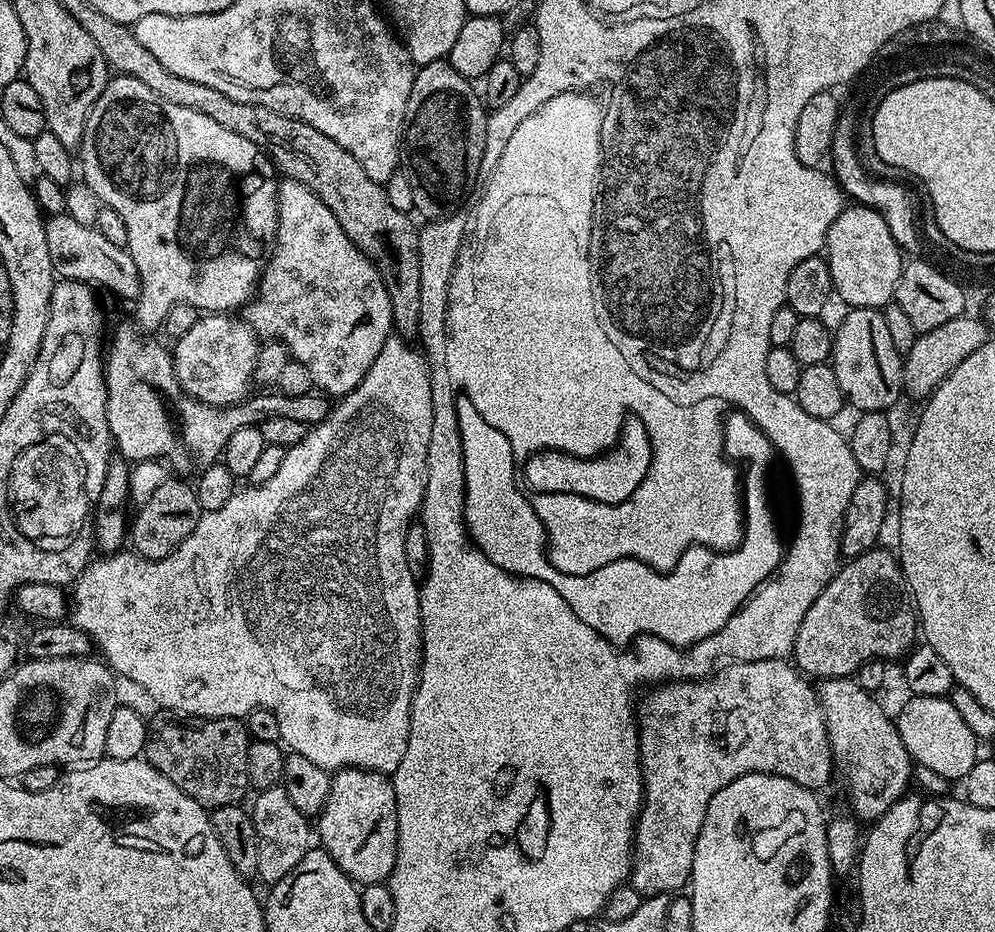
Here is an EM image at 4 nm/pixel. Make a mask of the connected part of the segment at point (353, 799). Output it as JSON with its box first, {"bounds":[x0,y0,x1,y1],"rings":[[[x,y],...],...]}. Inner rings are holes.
{"bounds":[318,768,398,884],"rings":[[[342,768],[332,776],[330,794],[318,817],[318,844],[334,858],[353,884],[382,884],[394,870],[398,854],[396,791],[385,773]]]}

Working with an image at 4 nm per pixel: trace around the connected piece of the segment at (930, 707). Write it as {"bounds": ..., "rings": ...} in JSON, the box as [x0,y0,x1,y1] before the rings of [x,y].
{"bounds":[895,696,978,782],"rings":[[[912,696],[900,708],[900,713],[895,713],[896,729],[906,746],[906,750],[912,755],[916,764],[927,766],[929,770],[934,770],[934,774],[942,774],[949,782],[963,781],[964,775],[974,766],[978,759],[978,741],[974,734],[970,734],[970,729],[966,727],[966,722],[962,722],[962,717],[958,715],[958,710],[954,710],[951,699],[942,696]]]}

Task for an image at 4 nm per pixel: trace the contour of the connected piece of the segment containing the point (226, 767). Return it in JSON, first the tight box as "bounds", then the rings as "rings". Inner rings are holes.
{"bounds":[142,716,250,810],"rings":[[[184,716],[182,720],[184,724],[179,724],[179,722],[176,721],[179,719],[176,718],[168,719],[172,720],[151,721],[150,727],[147,729],[148,738],[142,753],[143,759],[147,760],[148,763],[153,764],[163,776],[170,778],[170,782],[174,782],[174,786],[178,786],[178,790],[182,790],[190,798],[194,798],[194,802],[198,802],[206,810],[215,810],[222,806],[226,806],[227,804],[240,804],[241,801],[243,801],[243,796],[250,792],[247,772],[247,754],[250,737],[248,735],[245,721],[235,716],[217,716],[215,718],[209,718],[207,716]]]}

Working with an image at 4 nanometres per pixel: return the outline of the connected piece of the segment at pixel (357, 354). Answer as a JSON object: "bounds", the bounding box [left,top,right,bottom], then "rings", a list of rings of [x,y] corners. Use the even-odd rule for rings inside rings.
{"bounds":[243,178,393,398],"rings":[[[284,178],[278,184],[276,203],[280,210],[280,222],[276,226],[276,239],[271,245],[270,255],[260,274],[258,291],[251,303],[243,309],[243,319],[257,337],[268,342],[283,342],[288,348],[289,357],[310,370],[312,383],[321,393],[332,398],[345,396],[347,392],[353,392],[356,389],[358,382],[362,382],[362,378],[366,378],[366,370],[370,370],[370,366],[374,366],[374,358],[378,358],[378,350],[382,350],[382,346],[389,336],[393,335],[390,294],[386,294],[386,286],[382,282],[380,271],[374,266],[374,262],[366,254],[362,254],[362,250],[358,250],[358,246],[354,246],[354,242],[350,242],[350,238],[346,238],[346,230],[342,230],[342,226],[338,226],[338,218],[334,218],[334,214],[330,214],[330,206],[326,206],[326,202],[322,202],[322,198],[318,198],[318,194],[311,192],[302,182]]]}

